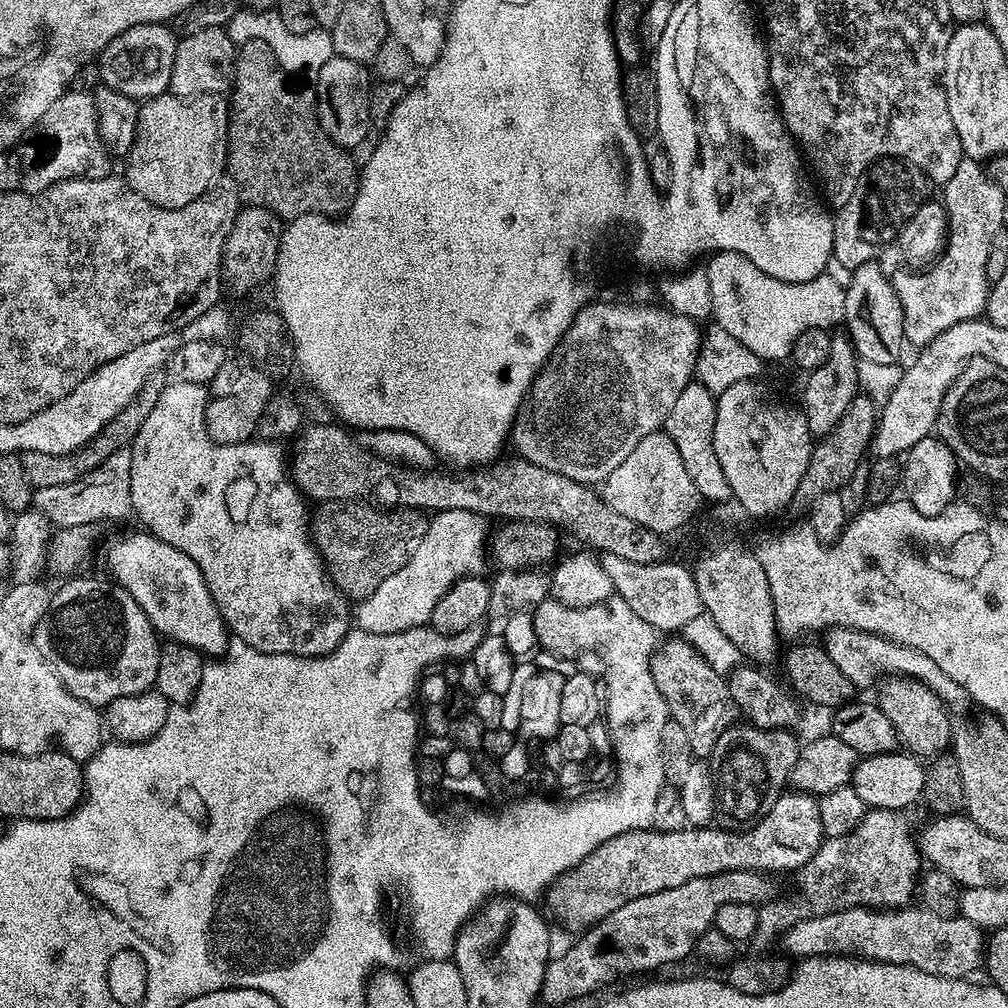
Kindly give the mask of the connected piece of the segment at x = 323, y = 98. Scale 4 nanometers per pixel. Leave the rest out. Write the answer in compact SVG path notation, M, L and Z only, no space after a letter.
M335 54L314 74L316 88L316 113L325 134L338 146L355 150L368 136L370 121L368 119L368 80L369 69L365 65L354 62L350 58L342 58Z

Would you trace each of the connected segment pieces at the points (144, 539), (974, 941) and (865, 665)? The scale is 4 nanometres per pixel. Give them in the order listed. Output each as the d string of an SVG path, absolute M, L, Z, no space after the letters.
M147 530L139 531L109 546L111 579L127 592L165 641L192 648L208 658L223 657L230 633L198 566L194 566L182 550L174 550L174 546L162 542Z
M923 906L891 910L842 908L804 919L797 919L783 933L782 941L789 957L846 956L877 960L883 964L914 966L926 970L926 974L951 980L971 977L971 972L981 967L984 958L986 936L978 925L961 915L942 918Z
M834 628L827 636L829 637L824 641L824 647L830 654L831 660L838 666L838 670L841 670L842 674L850 679L855 689L860 690L860 688L868 688L872 685L875 687L879 679L885 676L899 676L922 682L955 711L964 709L966 704L971 701L969 693L963 690L962 686L954 679L947 677L921 651L894 643L893 640L886 639L884 636L872 635L869 632L853 628Z

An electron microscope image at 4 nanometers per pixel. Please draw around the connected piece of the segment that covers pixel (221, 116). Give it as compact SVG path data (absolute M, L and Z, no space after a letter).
M169 91L143 101L138 114L136 137L132 149L126 154L128 185L154 206L163 208L181 208L204 195L208 187L220 179L228 163L228 105L221 99L207 97L183 99Z

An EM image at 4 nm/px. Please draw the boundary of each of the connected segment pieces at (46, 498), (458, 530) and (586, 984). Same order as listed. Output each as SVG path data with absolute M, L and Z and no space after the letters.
M131 447L119 448L102 466L74 482L66 482L62 486L46 486L34 492L34 508L42 513L52 526L57 529L74 526L97 526L103 520L124 520L132 512L130 498L130 458Z
M448 510L435 513L429 519L428 529L422 542L418 542L418 550L414 550L406 566L402 566L398 574L390 574L390 578L386 578L386 582L382 582L382 586L378 586L374 594L370 594L370 598L361 600L355 605L355 627L370 634L386 634L387 636L405 632L411 628L425 627L431 621L434 610L438 606L438 598L442 598L442 594L446 594L450 586L454 586L468 576L480 576L483 573L484 560L486 564L486 545L490 540L488 524L489 521L485 517L474 514L470 510Z
M723 872L722 874L714 874L706 878L694 878L690 882L682 882L682 886L674 886L670 890L662 890L658 894L646 894L646 898L634 898L634 902L626 902L626 906L618 906L618 910L614 910L614 914L606 914L606 918L602 918L593 928L589 928L587 932L579 937L577 944L572 944L565 950L561 956L553 955L548 961L548 969L544 975L542 982L542 990L540 991L540 1000L548 1004L568 1004L571 1000L580 1000L583 996L588 996L591 992L600 992L603 988L608 988L611 984L616 984L619 980L628 980L631 976L640 976L643 972L652 972L655 968L664 968L667 964L676 964L679 960L684 960L687 956L693 955L696 940L703 932L708 931L716 922L718 910L722 910L722 906L726 906L730 902L740 902L742 904L754 904L763 906L773 899L772 884L768 880L767 875L759 872Z

